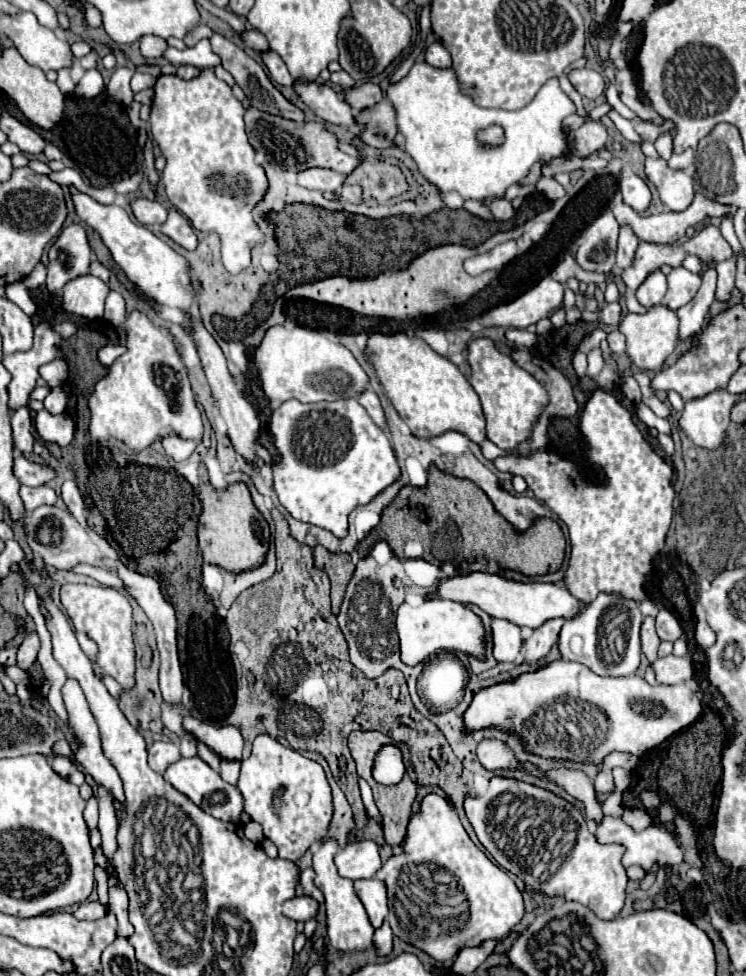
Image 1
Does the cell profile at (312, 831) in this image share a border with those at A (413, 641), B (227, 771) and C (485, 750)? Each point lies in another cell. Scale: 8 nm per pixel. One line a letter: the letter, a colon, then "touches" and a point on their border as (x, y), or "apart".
A: apart
B: touches (238, 772)
C: apart

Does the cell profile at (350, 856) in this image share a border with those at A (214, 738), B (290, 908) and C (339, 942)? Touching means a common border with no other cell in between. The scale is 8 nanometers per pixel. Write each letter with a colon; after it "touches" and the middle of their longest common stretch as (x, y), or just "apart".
A: apart
B: apart
C: touches (336, 868)

